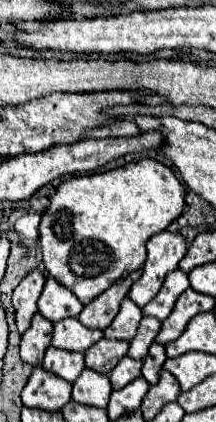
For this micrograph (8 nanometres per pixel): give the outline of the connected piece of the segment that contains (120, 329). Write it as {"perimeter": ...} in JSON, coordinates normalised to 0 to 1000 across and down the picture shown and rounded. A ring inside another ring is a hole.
{"perimeter":[[[583,704],[565,713],[565,723],[556,723],[556,742],[519,761],[519,770],[491,775],[491,784],[481,784],[491,803],[602,808],[630,794],[630,784],[639,784],[648,756],[657,756],[657,732],[611,709]]]}

